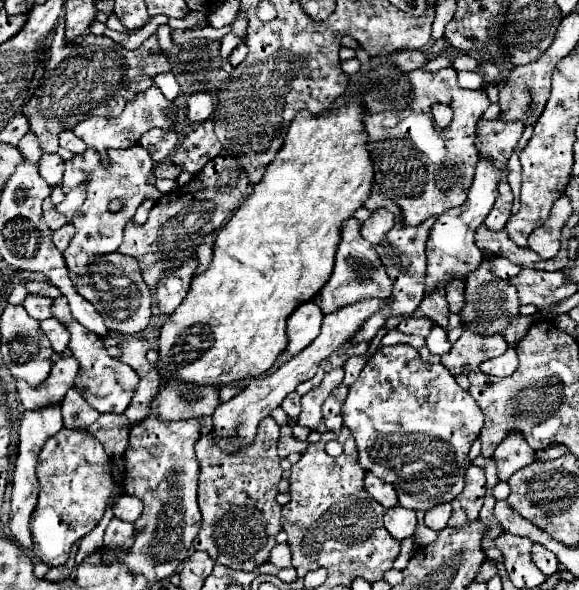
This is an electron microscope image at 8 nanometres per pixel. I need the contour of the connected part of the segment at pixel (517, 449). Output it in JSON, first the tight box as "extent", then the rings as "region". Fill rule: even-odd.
{"extent":[491,434,535,482],"region":[[[509,434],[493,452],[491,456],[497,464],[497,476],[501,482],[507,482],[513,472],[525,468],[527,464],[535,462],[535,452],[527,446],[521,434]]]}

